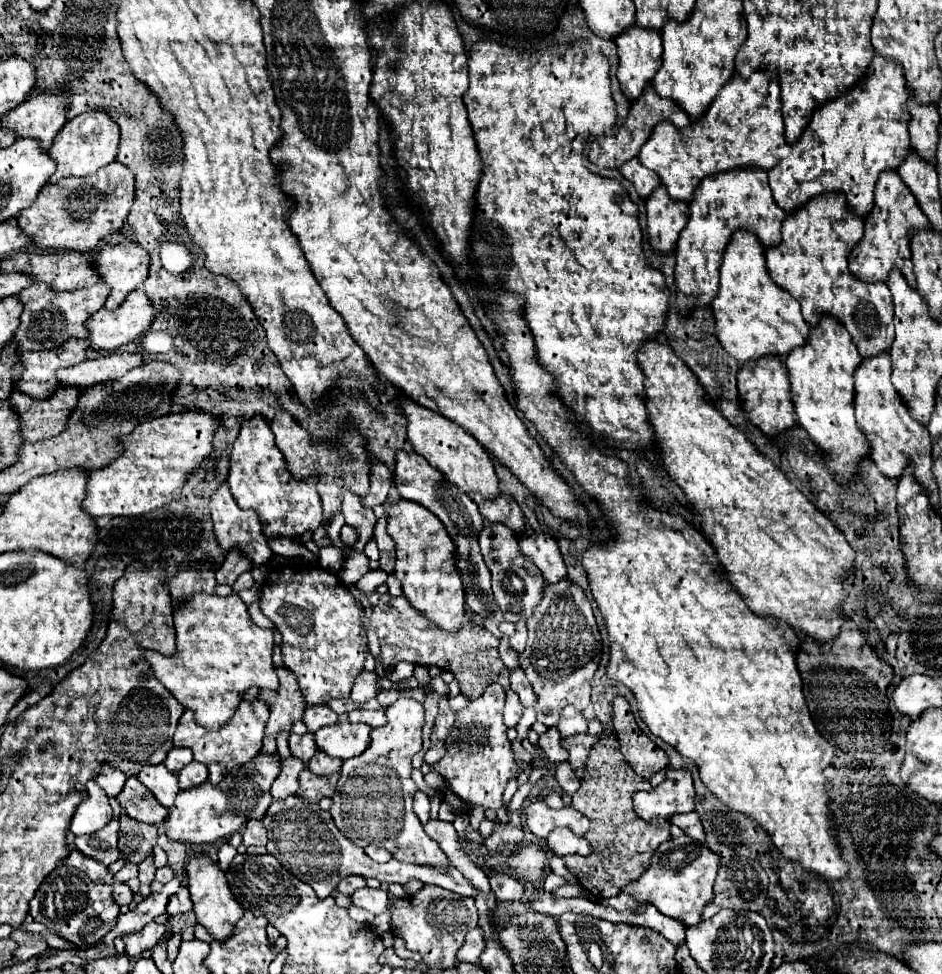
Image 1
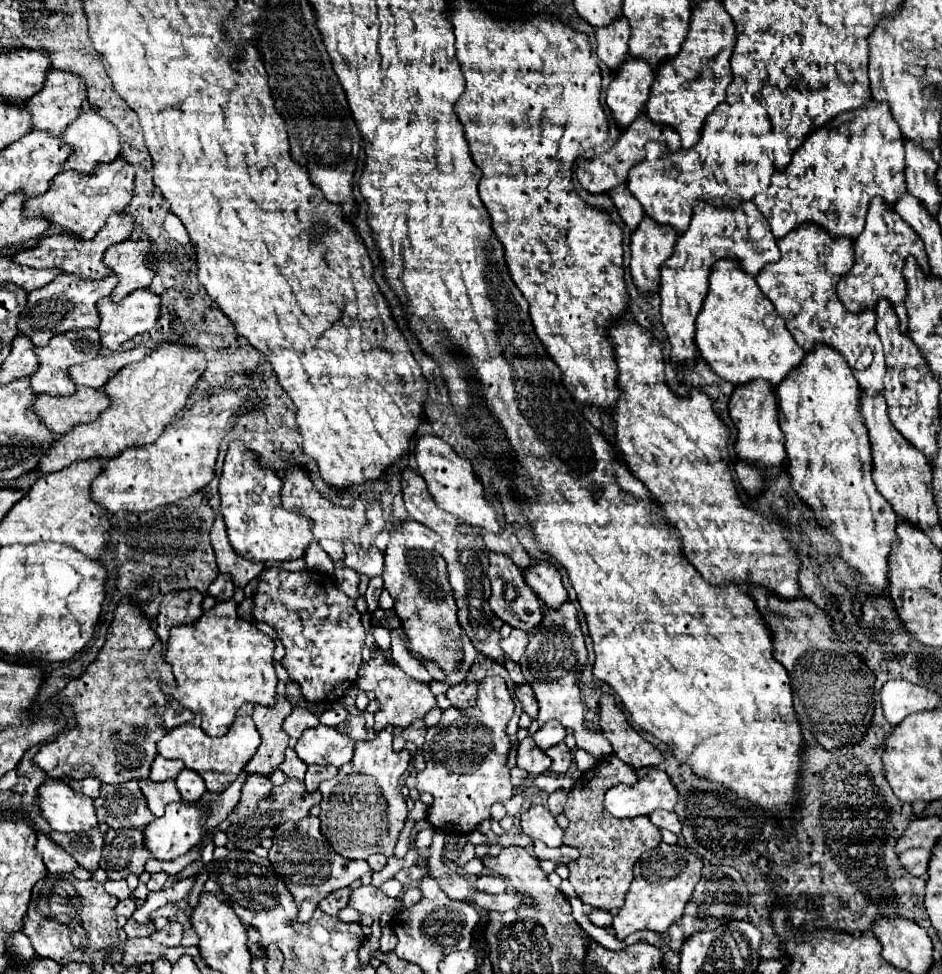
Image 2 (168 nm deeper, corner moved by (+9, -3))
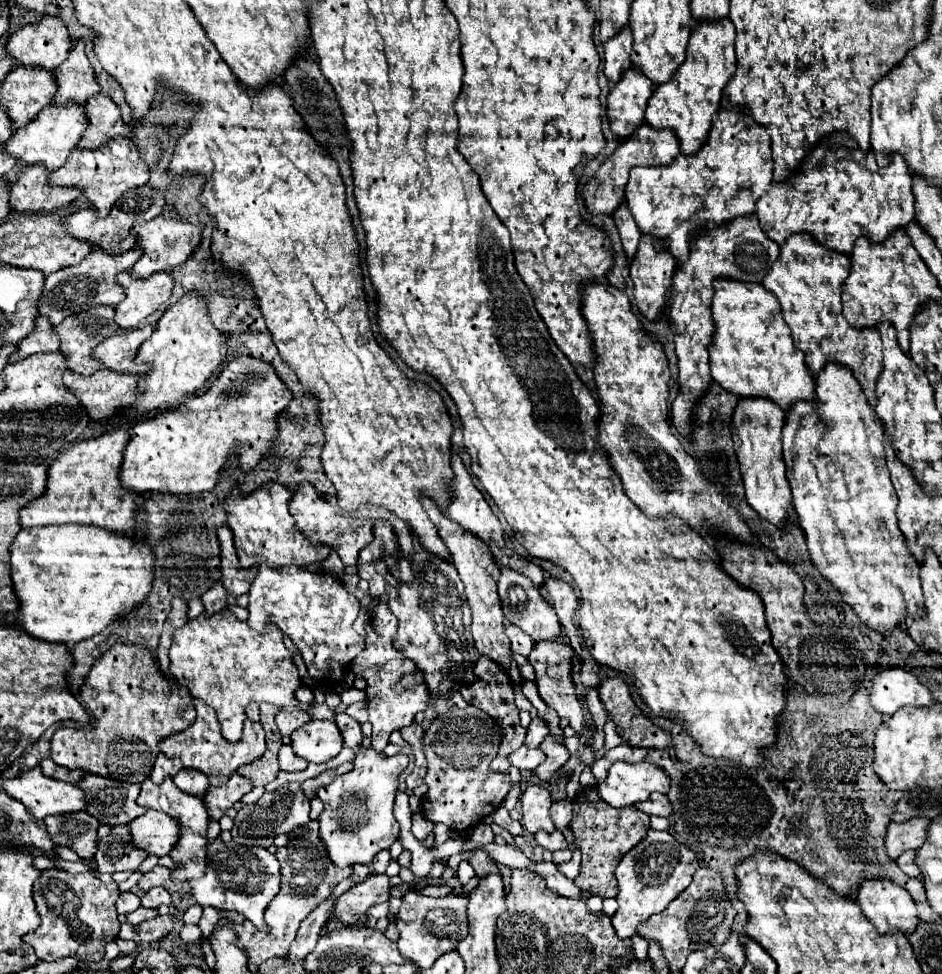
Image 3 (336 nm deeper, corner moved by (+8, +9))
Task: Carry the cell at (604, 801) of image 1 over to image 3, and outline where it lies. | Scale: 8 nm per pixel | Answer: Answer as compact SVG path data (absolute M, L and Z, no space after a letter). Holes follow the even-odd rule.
M584 787L574 799L574 817L568 827L574 833L574 839L582 851L580 875L574 883L590 895L616 897L618 881L614 877L614 869L618 867L626 851L630 851L634 845L638 845L638 841L646 837L650 829L650 817L636 807L614 809L598 797L598 787Z

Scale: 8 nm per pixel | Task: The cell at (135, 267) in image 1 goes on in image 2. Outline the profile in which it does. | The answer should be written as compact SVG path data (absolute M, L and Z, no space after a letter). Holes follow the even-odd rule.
M147 239L123 241L111 245L105 251L105 265L113 269L119 283L111 293L113 301L121 301L135 289L147 289L153 281L155 269L151 267L153 259L159 259L161 251L157 251Z

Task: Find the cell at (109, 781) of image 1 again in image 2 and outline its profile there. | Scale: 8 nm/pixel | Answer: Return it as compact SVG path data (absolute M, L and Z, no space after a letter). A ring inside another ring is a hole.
M65 777L65 779L61 779L61 781L65 781L75 793L83 793L83 795L87 795L87 797L91 797L91 799L97 797L99 787L101 787L101 781L95 779L95 777L85 777L85 779L81 779L81 781L75 781L75 779L71 779L71 777Z

